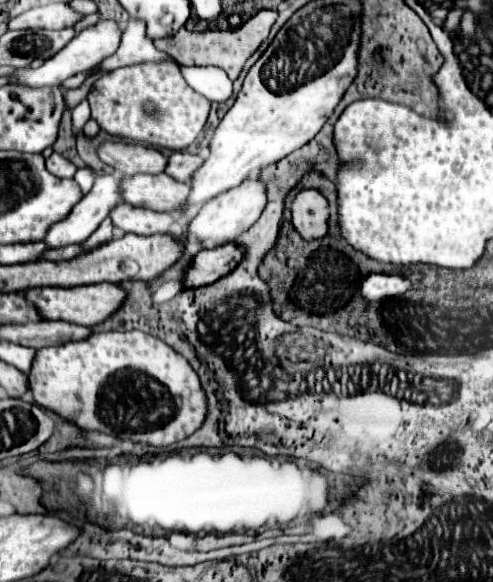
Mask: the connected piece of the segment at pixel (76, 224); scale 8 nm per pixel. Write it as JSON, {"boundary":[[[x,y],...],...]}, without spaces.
{"boundary":[[[110,173],[110,175],[96,177],[96,183],[90,189],[90,193],[86,193],[82,197],[82,201],[76,203],[76,207],[72,209],[72,213],[64,221],[60,221],[60,223],[56,223],[56,225],[50,227],[50,231],[48,231],[48,235],[46,235],[44,241],[52,249],[58,249],[58,247],[64,247],[64,245],[72,245],[72,243],[84,243],[98,229],[98,225],[110,215],[110,209],[114,209],[114,205],[122,203],[120,181],[122,181],[122,175],[120,173],[118,175]]]}

